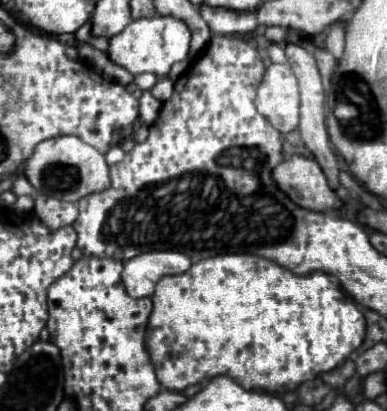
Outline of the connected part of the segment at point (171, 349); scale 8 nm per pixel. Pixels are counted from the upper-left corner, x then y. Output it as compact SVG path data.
M229 253L201 260L201 262L193 264L183 274L163 276L159 280L159 284L155 288L155 294L153 294L153 312L151 312L149 324L147 324L147 352L149 352L151 362L155 366L157 380L167 390L181 392L187 386L193 386L193 384L199 384L203 380L209 380L209 378L215 378L215 376L223 374L223 376L233 378L245 390L258 390L277 394L285 391L295 391L299 384L303 384L307 380L313 380L319 374L341 366L351 356L351 352L361 346L361 342L365 338L365 330L367 330L367 322L365 322L365 316L361 314L361 310L357 308L357 304L337 284L333 284L325 272L313 272L311 276L295 276L287 268L281 268L279 264L275 264L273 260L267 260L267 258L261 258L261 256L253 256L253 253Z

